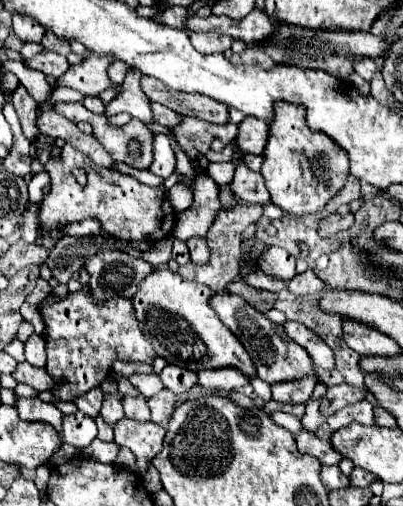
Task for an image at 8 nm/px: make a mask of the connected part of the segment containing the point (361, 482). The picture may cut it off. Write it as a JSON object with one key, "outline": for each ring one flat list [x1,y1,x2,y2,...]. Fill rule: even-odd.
{"outline":[[359,467,353,469,353,475,351,475,349,479,351,479,353,487,361,487,361,489,365,489,365,487,369,487,373,481,377,481,375,475,371,475,371,473,367,473,367,471,359,469]]}

